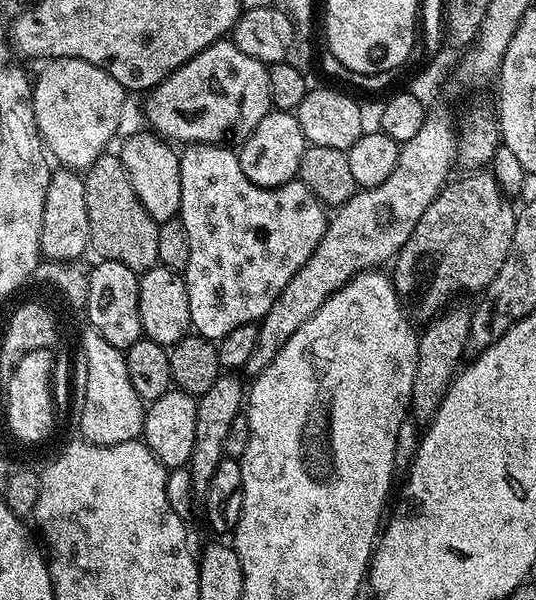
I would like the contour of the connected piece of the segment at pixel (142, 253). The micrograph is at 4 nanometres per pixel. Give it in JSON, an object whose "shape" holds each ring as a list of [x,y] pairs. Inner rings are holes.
{"shape":[[[115,153],[101,154],[94,164],[89,166],[83,175],[86,188],[86,212],[90,216],[90,246],[100,253],[101,259],[118,264],[126,264],[126,268],[143,272],[159,263],[158,256],[158,223],[142,208],[142,200],[134,192],[134,184],[130,184],[130,176],[126,176],[126,168]]]}

